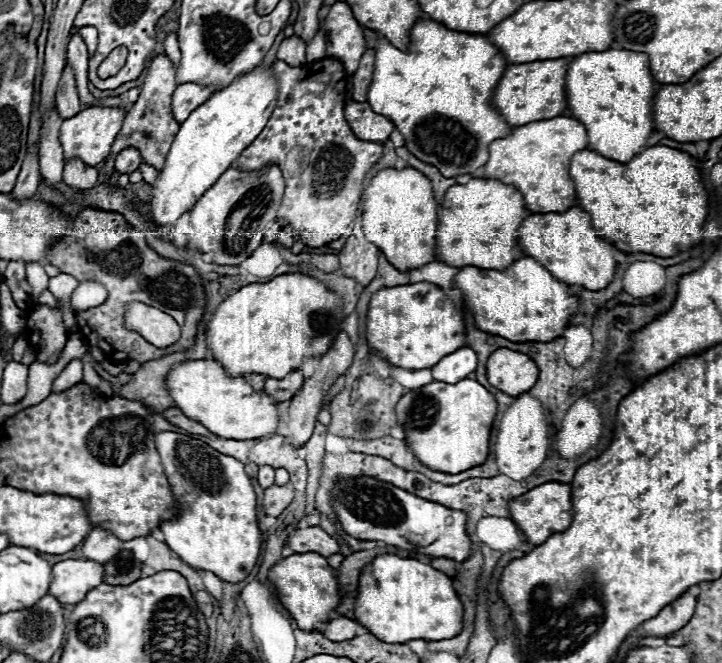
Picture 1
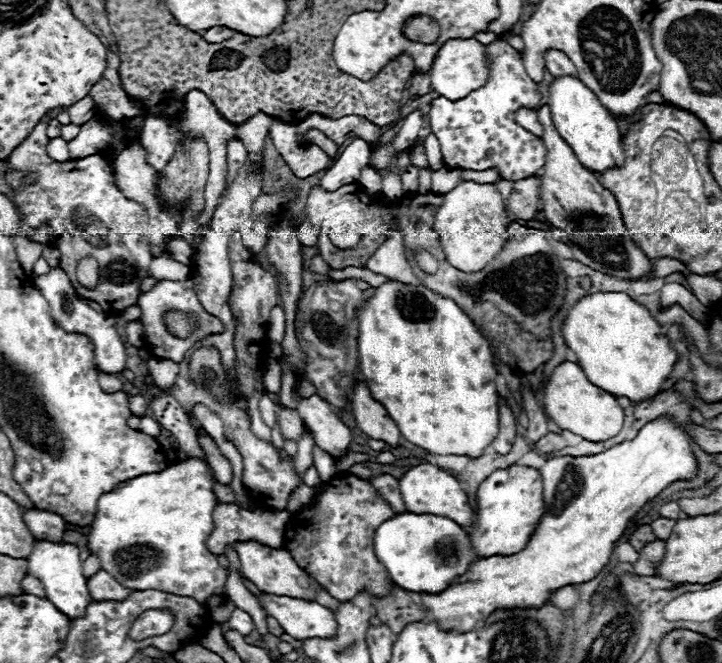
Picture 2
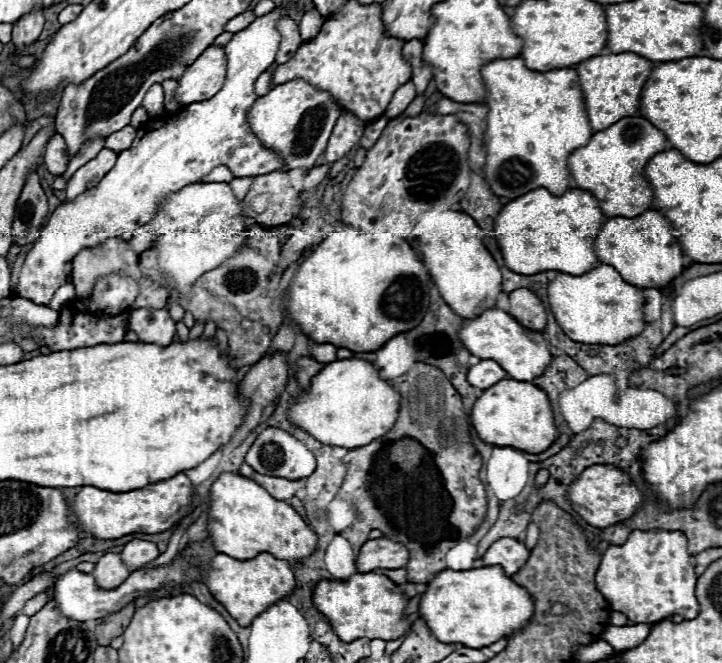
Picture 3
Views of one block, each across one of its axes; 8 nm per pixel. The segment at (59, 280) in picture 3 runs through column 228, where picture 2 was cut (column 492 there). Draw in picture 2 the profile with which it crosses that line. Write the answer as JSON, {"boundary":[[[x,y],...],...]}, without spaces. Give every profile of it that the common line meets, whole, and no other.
{"boundary":[[[500,38],[486,44],[486,64],[490,68],[490,74],[488,74],[488,80],[482,88],[478,88],[478,90],[470,92],[466,98],[460,98],[460,100],[454,100],[454,102],[442,98],[442,96],[432,100],[430,128],[440,140],[442,154],[444,154],[444,164],[448,168],[462,168],[462,170],[496,168],[498,174],[504,180],[512,180],[512,182],[522,180],[522,178],[530,178],[544,166],[546,148],[544,148],[544,144],[538,136],[534,136],[528,130],[524,130],[522,126],[518,126],[514,116],[516,116],[516,110],[520,106],[530,106],[530,108],[540,106],[540,94],[536,92],[536,82],[526,74],[518,50],[514,50],[508,42],[504,42]]]}

